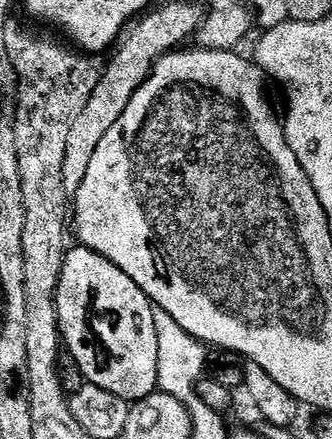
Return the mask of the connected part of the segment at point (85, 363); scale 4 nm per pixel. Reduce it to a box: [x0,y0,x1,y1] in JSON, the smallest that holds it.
[53,246,157,401]

